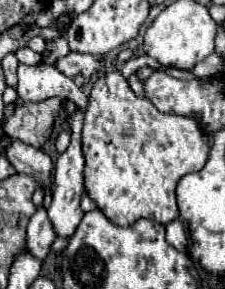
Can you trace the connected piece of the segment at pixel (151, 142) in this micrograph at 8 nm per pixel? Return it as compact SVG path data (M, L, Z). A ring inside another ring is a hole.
M119 70L101 76L89 94L89 106L83 124L83 184L87 196L117 226L129 226L139 218L151 218L169 224L179 216L175 202L177 180L205 166L209 156L209 136L195 116L159 112L151 100L139 98Z

